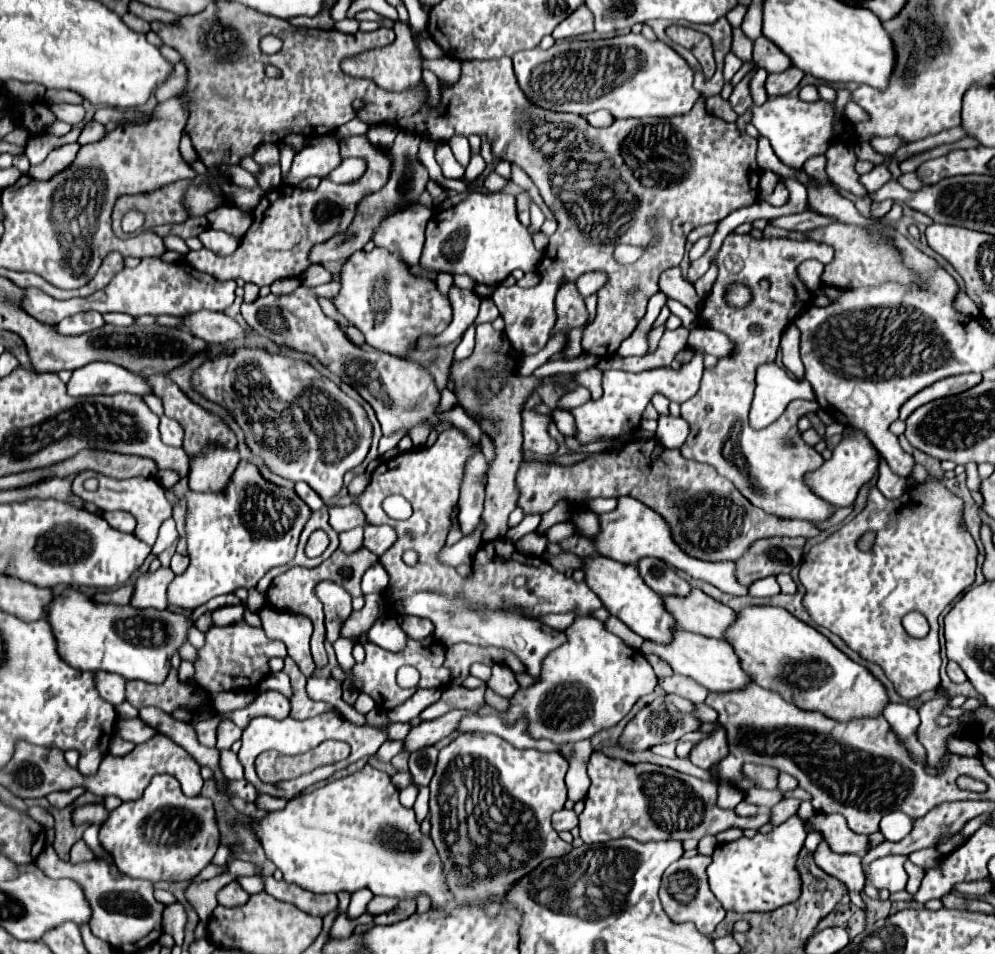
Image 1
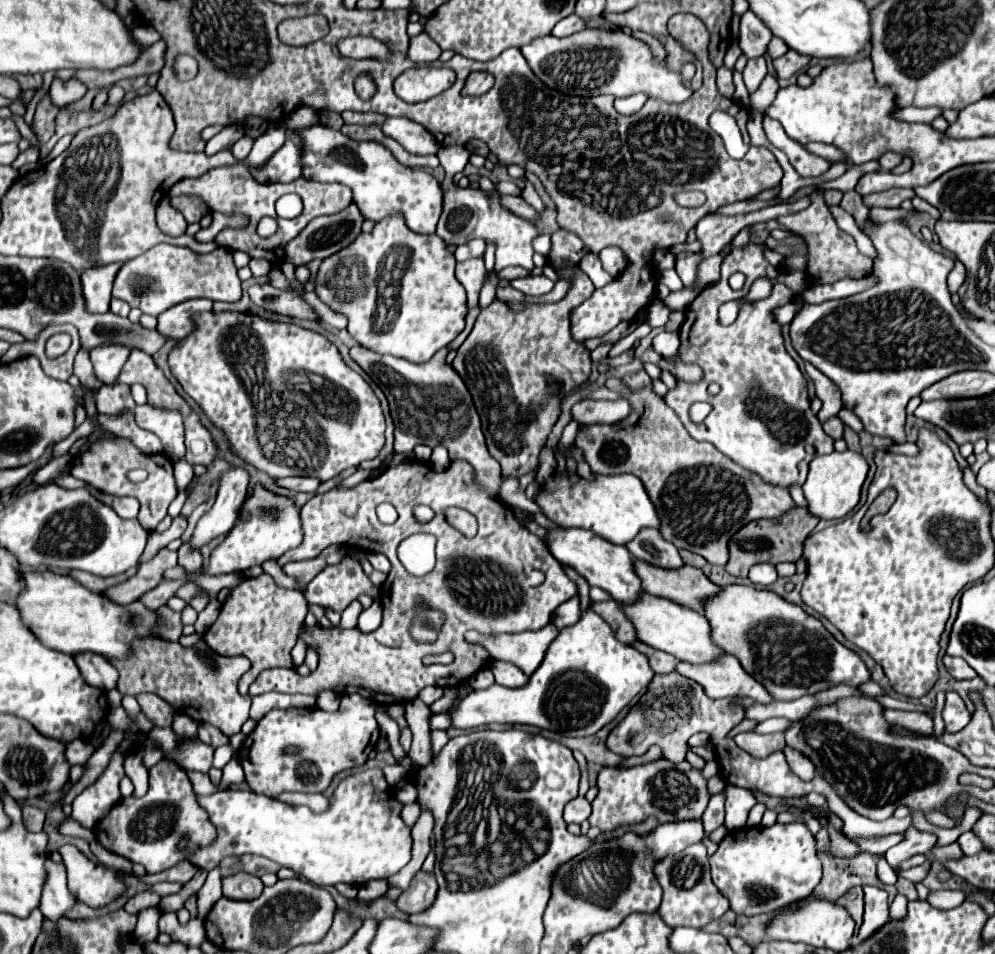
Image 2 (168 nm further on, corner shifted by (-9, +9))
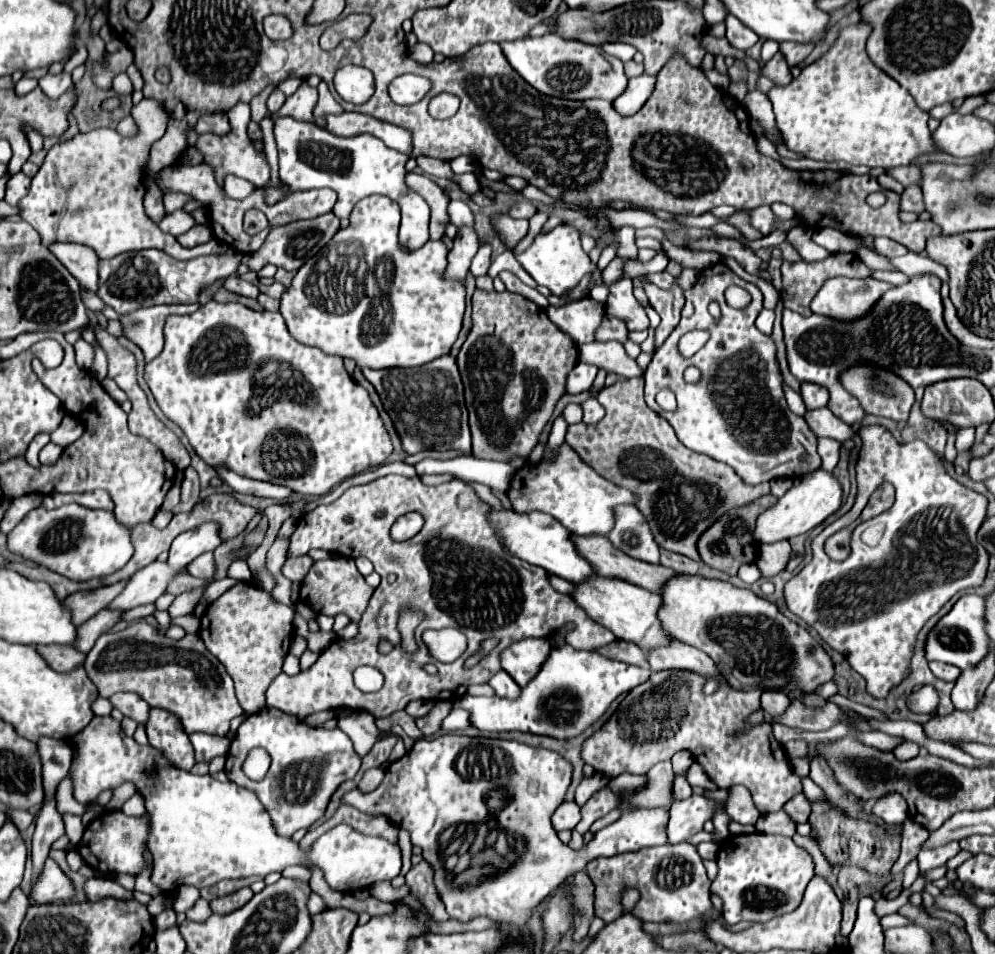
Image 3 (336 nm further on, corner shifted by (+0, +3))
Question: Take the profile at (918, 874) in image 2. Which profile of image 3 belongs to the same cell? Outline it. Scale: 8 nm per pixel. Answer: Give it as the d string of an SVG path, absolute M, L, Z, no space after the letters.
M949 842L949 844L945 844L945 846L921 850L917 856L919 870L926 872L945 865L945 862L947 862L949 858L953 858L959 850L961 850L961 848L959 848L959 842Z

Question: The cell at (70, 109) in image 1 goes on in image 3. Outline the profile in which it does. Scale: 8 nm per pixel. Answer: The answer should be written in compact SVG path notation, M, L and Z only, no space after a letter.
M67 72L45 74L43 78L39 78L39 86L49 98L59 98L61 94L65 94L71 88L71 84L73 84L71 74L67 74Z

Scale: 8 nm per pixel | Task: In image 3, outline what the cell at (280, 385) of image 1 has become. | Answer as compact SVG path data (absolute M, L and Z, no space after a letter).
M209 300L207 304L199 306L197 312L187 314L187 316L169 316L165 320L165 348L163 352L145 366L145 382L151 390L151 394L155 396L161 412L173 420L189 438L189 444L193 446L193 450L209 464L209 466L227 466L231 470L235 470L237 474L243 474L247 478L253 480L265 480L271 484L281 484L293 492L305 494L305 496L323 496L327 494L333 486L341 484L345 478L351 478L359 472L365 472L373 466L383 464L389 454L393 452L393 444L389 438L389 432L375 408L375 404L369 398L369 392L359 386L349 372L343 366L343 360L339 356L329 356L323 354L321 350L303 346L299 342L295 342L295 338L291 338L291 334L287 334L287 326L283 322L283 316L279 312L255 312L249 310L243 304L237 302L215 302Z

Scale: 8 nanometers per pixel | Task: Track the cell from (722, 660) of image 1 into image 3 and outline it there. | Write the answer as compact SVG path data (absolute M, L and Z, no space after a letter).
M591 576L585 582L575 584L571 598L579 608L587 612L589 618L611 630L619 640L627 640L639 644L639 648L655 648L663 642L669 642L669 634L663 630L657 612L659 612L659 596L647 592L631 582L623 582L619 578L605 578L605 576Z

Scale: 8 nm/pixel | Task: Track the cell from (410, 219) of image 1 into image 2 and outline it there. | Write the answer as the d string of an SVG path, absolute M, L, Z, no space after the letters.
M322 124L298 130L308 156L304 156L304 178L318 182L346 184L354 192L354 202L360 206L362 216L372 222L380 222L388 216L404 216L406 226L416 234L434 234L436 222L442 212L442 188L434 176L426 172L414 172L400 164L388 148L376 142L354 142L342 132Z

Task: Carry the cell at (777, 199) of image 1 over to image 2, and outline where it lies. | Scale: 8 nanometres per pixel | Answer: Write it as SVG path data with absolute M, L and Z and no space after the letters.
M814 190L810 194L810 206L798 214L790 214L790 216L782 216L778 218L778 222L782 222L786 228L790 228L792 232L800 234L806 244L808 244L808 252L810 252L810 264L808 264L808 280L812 284L824 284L824 282L836 282L842 278L864 278L872 272L872 258L864 256L854 238L846 232L842 232L826 202L824 202L824 194L820 190Z

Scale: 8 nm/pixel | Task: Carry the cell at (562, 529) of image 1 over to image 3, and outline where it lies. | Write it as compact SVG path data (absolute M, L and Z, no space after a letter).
M459 456L453 460L425 458L417 462L413 468L417 474L455 474L463 480L475 480L499 492L505 492L507 482L511 480L511 474L515 472L515 468L507 462L481 460L475 456Z

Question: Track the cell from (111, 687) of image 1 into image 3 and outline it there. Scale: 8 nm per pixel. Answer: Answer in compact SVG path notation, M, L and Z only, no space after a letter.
M51 644L51 646L35 646L37 654L41 654L41 658L55 670L55 672L67 672L73 670L75 666L79 666L85 660L85 654L75 650L73 646L59 646L59 644Z

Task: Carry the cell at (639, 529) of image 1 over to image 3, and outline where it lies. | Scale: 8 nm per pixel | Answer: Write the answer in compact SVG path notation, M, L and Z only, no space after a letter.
M561 444L555 450L555 458L551 462L539 462L519 468L509 482L507 498L515 512L539 510L551 514L569 532L579 536L587 534L605 536L607 530L611 530L611 526L615 524L613 506L623 502L635 504L635 498L629 490L623 490L595 474L595 470L587 466L579 458L579 454L575 454L575 450L571 450L567 444Z

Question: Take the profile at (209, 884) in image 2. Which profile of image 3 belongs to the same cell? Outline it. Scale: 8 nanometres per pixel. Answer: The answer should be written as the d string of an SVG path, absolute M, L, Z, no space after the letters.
M199 898L199 902L187 912L187 918L193 920L193 922L205 922L209 916L211 916L211 908L209 908L209 902L205 902L203 898Z

